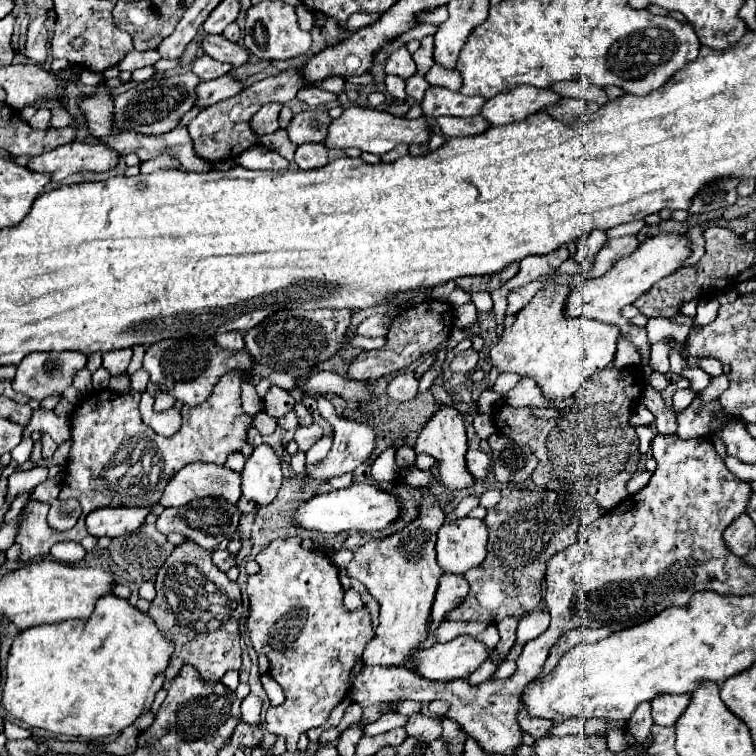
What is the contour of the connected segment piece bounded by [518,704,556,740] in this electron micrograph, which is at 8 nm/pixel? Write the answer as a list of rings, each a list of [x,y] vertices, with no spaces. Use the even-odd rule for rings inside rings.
[[[522,704],[520,710],[518,710],[518,724],[520,724],[520,728],[522,728],[524,732],[528,732],[528,734],[530,734],[532,738],[536,738],[536,740],[548,736],[550,730],[552,730],[552,726],[556,726],[556,724],[550,722],[550,720],[544,720],[544,718],[532,718],[532,716],[526,712],[524,704]]]

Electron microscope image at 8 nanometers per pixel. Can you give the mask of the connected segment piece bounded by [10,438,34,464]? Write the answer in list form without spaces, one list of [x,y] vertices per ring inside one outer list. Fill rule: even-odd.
[[[28,438],[28,440],[22,440],[10,454],[12,454],[12,460],[16,460],[18,464],[24,464],[28,458],[30,458],[30,452],[32,452],[32,446],[34,442]]]

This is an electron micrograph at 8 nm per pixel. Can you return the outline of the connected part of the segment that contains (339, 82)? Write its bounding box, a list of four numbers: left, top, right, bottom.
[316,78,346,94]

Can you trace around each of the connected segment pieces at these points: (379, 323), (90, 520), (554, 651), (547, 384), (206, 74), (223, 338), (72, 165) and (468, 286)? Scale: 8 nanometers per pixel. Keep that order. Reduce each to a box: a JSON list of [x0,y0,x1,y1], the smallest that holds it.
[[356,316,390,338],[86,508,148,538],[536,628,606,680],[490,284,618,402],[192,56,234,80],[214,332,244,352],[26,144,118,182],[456,262,518,292]]

